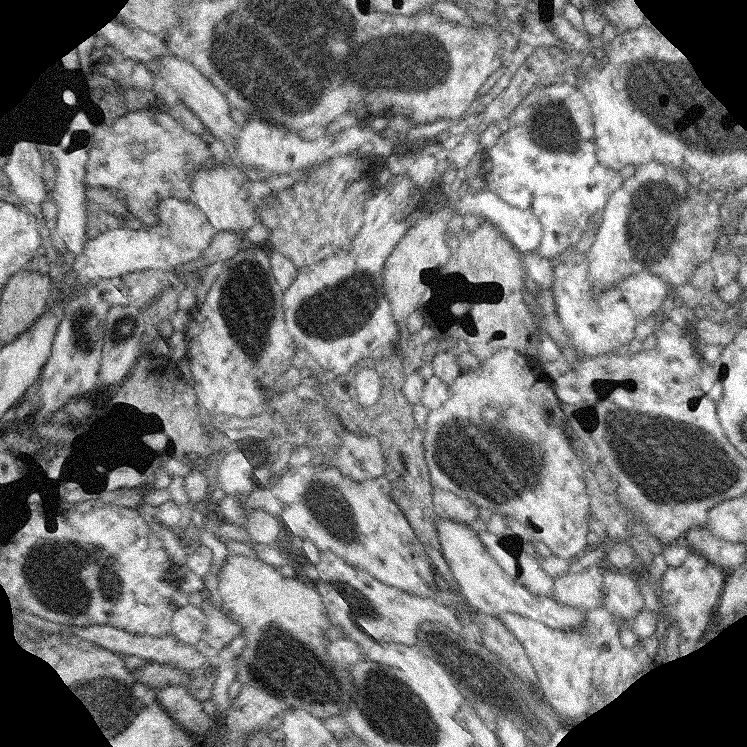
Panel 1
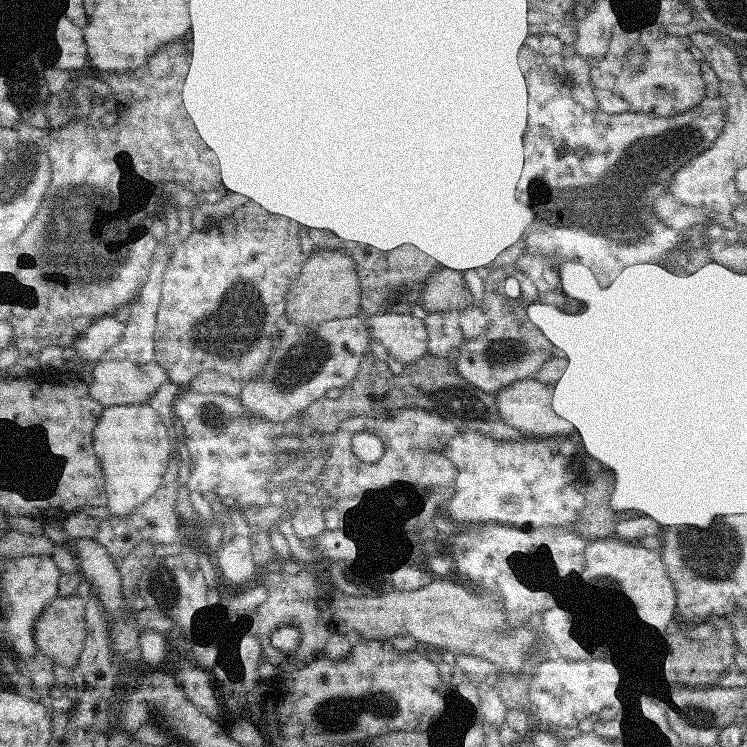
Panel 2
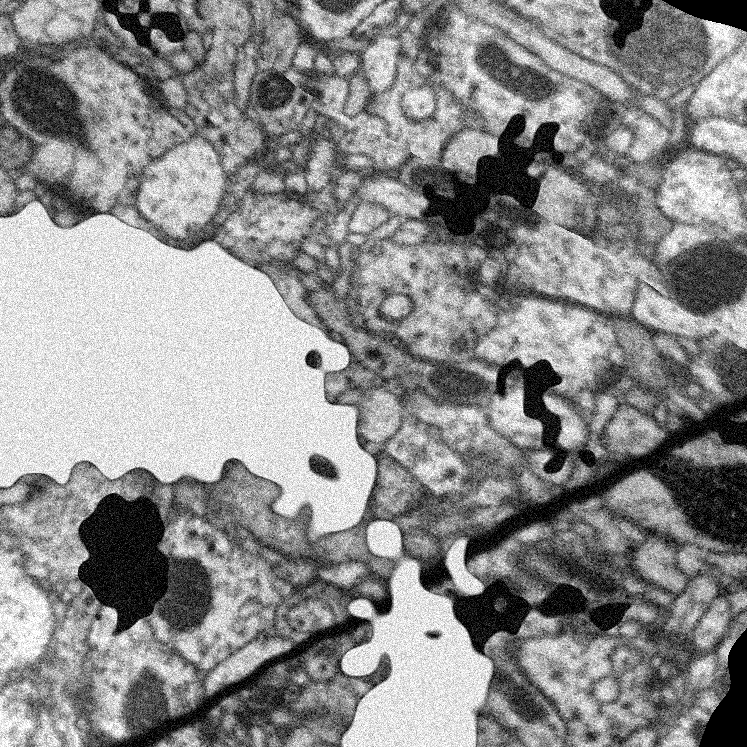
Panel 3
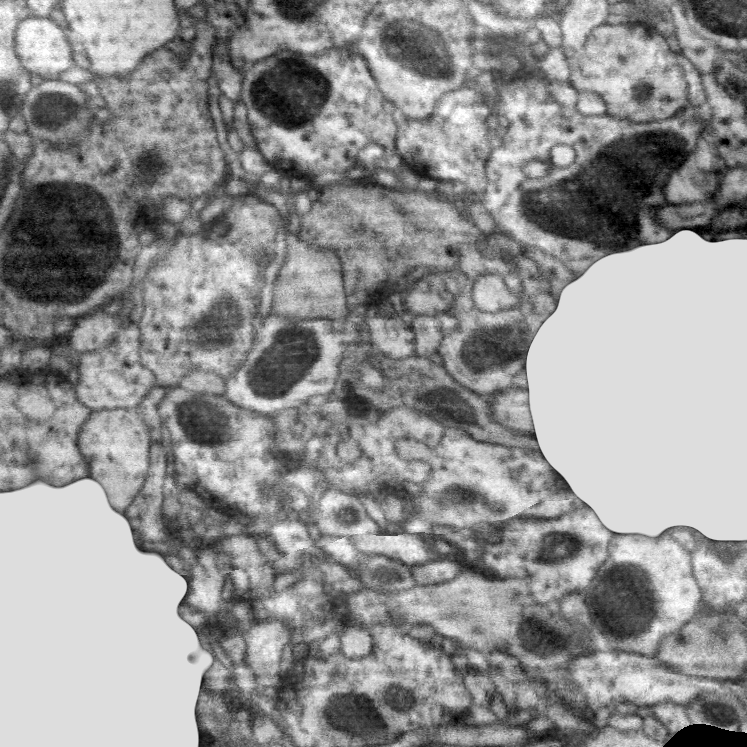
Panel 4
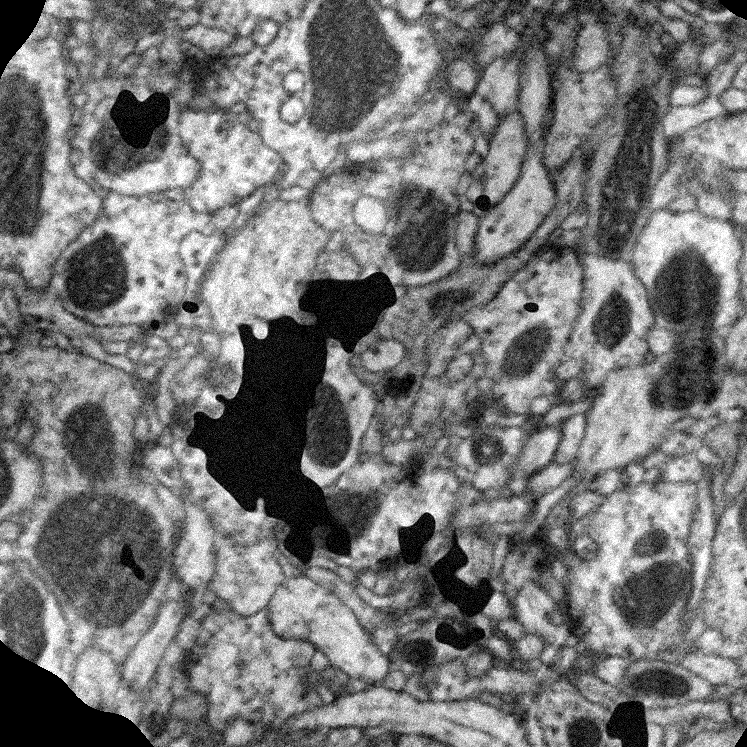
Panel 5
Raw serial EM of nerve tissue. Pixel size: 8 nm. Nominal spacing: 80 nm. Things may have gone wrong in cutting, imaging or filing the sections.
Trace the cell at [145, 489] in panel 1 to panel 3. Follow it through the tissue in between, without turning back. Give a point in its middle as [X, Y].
[380, 60]

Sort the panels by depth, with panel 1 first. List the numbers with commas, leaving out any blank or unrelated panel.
1, 5, 4, 2, 3

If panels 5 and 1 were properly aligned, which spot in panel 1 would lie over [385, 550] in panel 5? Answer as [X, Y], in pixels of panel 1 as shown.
[200, 328]

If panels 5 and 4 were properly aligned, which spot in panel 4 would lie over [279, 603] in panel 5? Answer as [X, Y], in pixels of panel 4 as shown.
[111, 420]

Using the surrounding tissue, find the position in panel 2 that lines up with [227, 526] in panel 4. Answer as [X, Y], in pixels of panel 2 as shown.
[245, 522]

